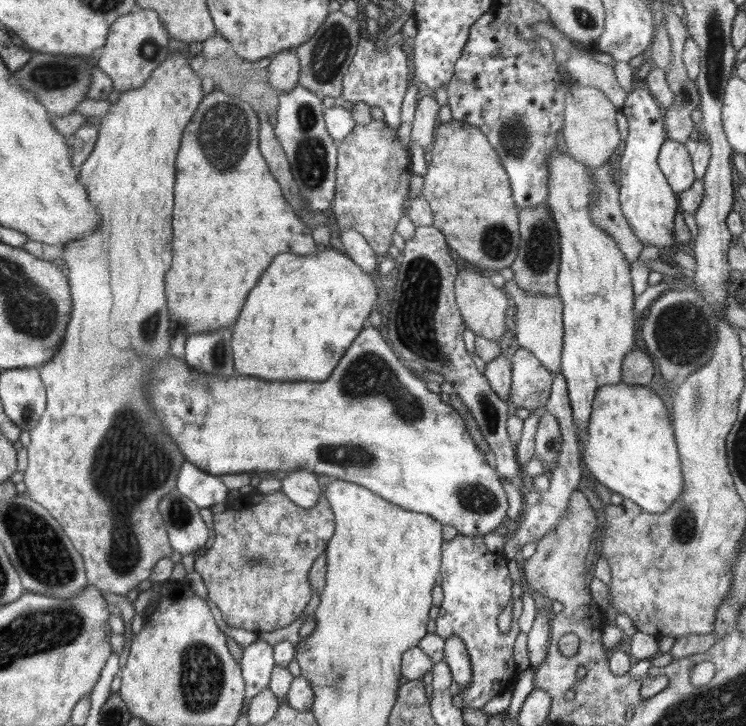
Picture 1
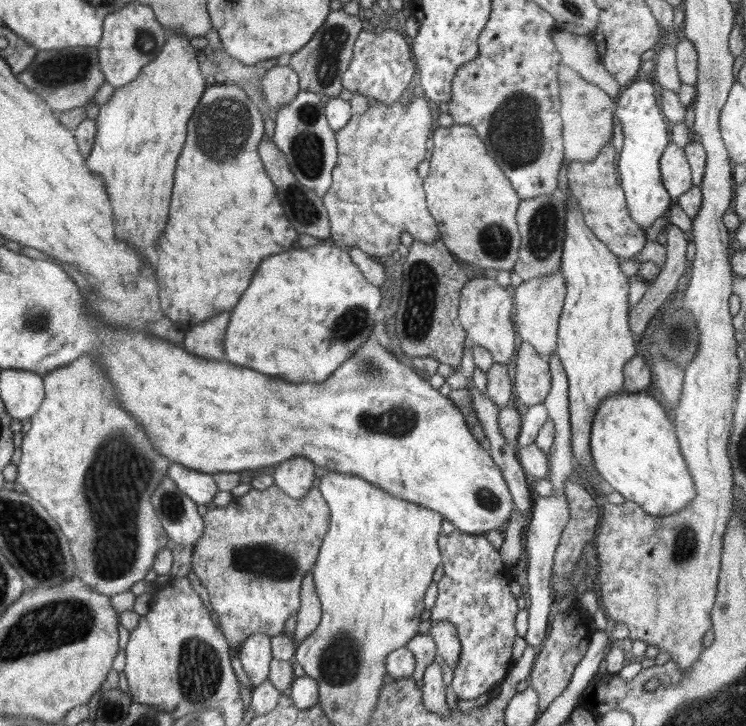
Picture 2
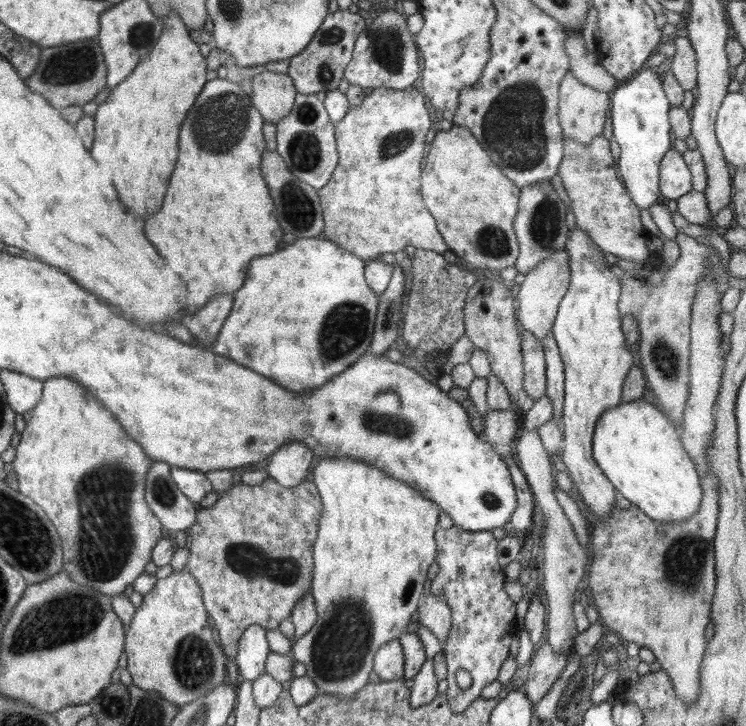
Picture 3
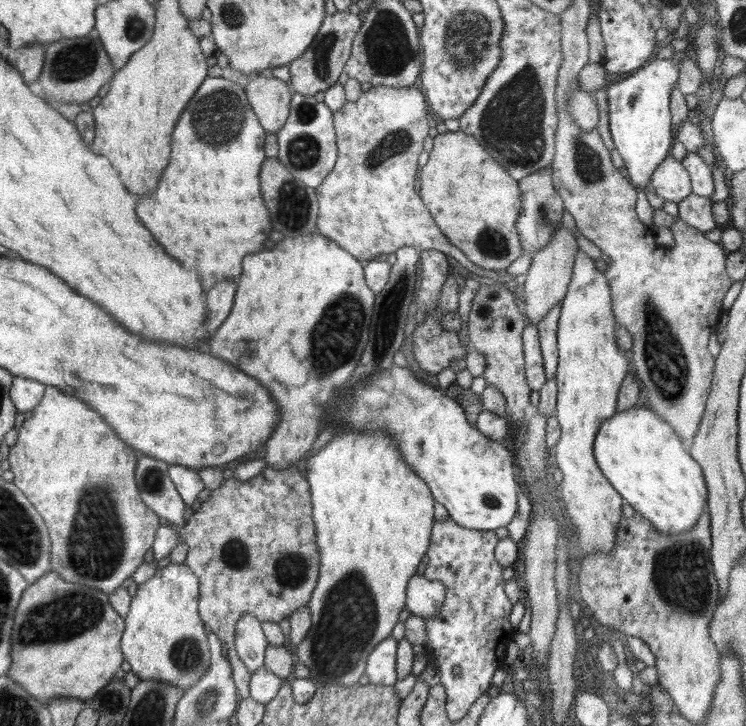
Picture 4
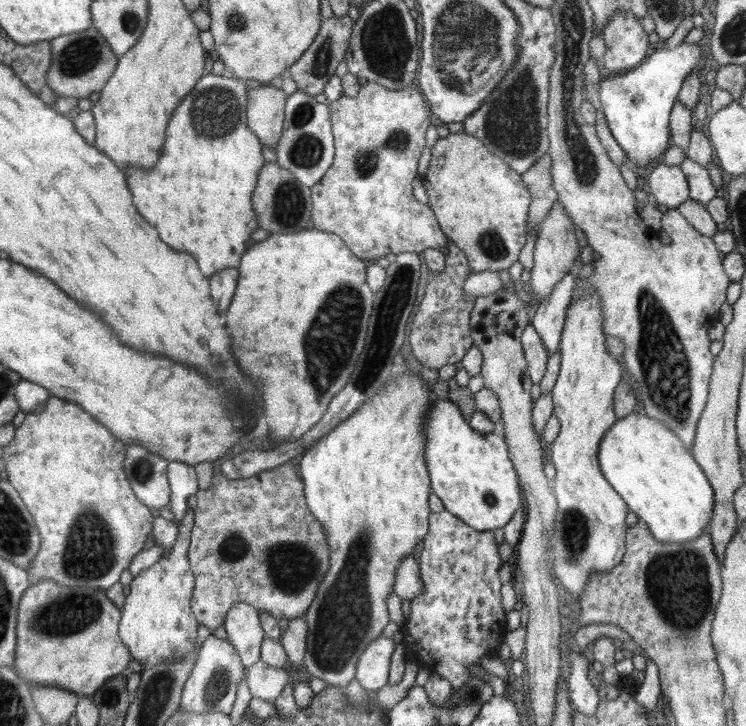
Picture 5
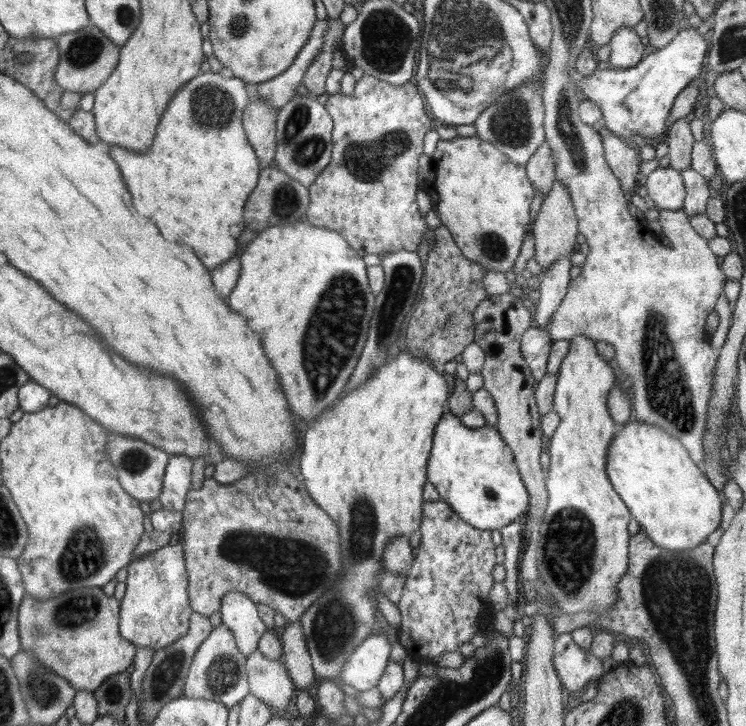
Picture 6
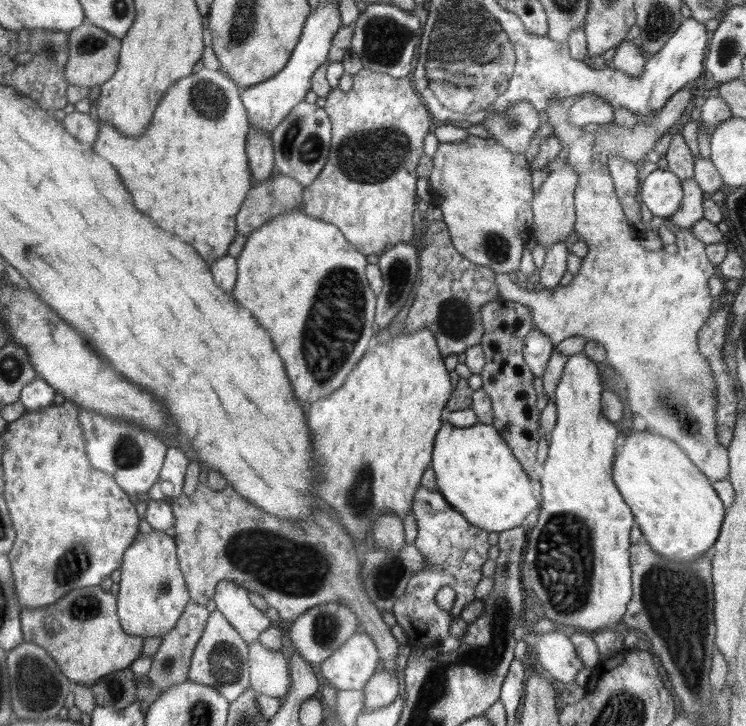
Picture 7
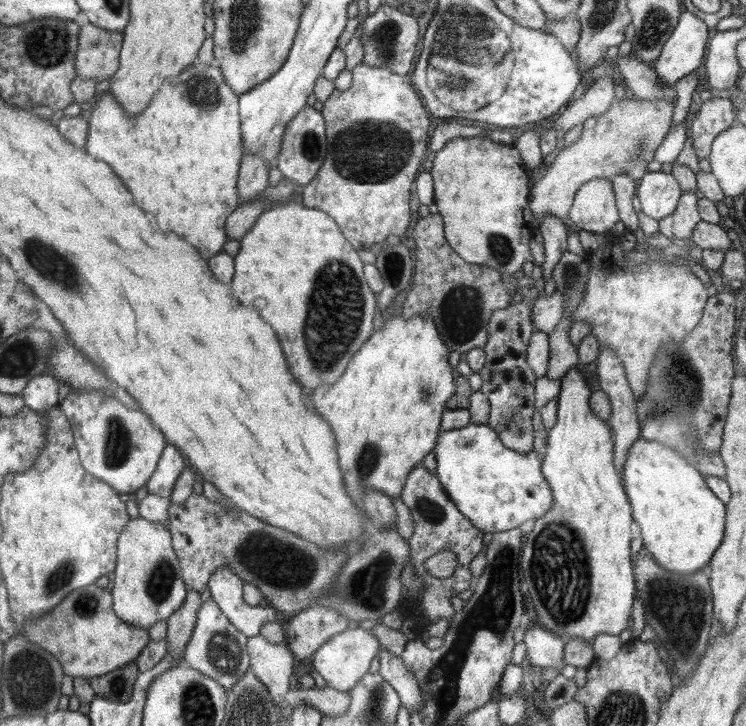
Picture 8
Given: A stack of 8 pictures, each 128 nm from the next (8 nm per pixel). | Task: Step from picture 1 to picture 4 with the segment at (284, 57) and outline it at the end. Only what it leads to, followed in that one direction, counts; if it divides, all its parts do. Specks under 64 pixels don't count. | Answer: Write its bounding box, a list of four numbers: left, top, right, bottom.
[244,74,293,135]

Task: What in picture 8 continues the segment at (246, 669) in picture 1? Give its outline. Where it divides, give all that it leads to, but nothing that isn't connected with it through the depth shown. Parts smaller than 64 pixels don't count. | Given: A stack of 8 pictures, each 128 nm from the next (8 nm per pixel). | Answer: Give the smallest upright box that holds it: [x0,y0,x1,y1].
[208,568,278,638]

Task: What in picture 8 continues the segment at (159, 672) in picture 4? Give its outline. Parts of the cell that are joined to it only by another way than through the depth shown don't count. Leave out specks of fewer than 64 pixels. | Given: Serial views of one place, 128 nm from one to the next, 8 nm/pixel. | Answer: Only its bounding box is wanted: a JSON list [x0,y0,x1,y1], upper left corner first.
[112,517,187,629]

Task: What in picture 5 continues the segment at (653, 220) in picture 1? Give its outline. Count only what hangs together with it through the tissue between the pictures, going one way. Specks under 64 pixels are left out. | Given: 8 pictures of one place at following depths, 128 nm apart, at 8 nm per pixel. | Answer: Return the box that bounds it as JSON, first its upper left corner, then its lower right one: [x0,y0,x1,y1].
[599,42,705,166]

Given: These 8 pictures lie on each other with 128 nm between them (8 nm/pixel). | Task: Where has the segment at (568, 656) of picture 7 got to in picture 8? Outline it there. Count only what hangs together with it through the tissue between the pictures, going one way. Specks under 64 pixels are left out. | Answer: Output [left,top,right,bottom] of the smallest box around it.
[523,625,567,674]

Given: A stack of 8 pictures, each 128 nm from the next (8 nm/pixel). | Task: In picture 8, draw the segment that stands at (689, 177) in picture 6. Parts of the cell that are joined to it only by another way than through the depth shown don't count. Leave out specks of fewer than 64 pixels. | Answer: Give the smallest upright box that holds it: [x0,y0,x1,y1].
[658,191,701,240]

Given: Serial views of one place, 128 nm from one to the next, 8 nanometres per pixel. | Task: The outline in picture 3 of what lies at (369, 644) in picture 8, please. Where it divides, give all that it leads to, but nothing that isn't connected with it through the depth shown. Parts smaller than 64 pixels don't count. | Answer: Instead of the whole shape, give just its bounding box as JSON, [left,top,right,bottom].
[373,639,404,681]

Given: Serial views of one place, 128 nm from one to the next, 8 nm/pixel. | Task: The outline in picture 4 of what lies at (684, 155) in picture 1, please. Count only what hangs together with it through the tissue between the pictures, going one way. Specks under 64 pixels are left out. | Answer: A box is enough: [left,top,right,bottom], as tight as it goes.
[650,154,692,203]

